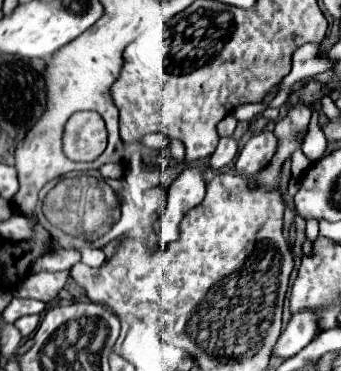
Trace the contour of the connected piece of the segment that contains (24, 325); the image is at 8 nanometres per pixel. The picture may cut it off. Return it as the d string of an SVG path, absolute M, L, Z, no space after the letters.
M22 316L22 318L16 320L16 328L20 330L20 334L22 334L24 338L28 338L28 336L32 336L34 330L38 328L38 322L40 322L40 316Z

